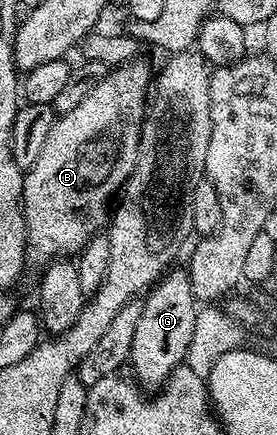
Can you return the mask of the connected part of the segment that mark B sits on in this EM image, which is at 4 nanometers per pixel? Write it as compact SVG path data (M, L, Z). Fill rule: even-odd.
M141 62L119 64L107 71L106 77L68 114L55 119L44 150L32 167L25 169L22 178L22 209L26 219L26 247L31 261L45 266L59 258L81 253L86 243L107 227L111 215L110 196L121 193L126 179L138 161L138 144L142 140L142 121L148 115L148 97L152 92L152 72Z

